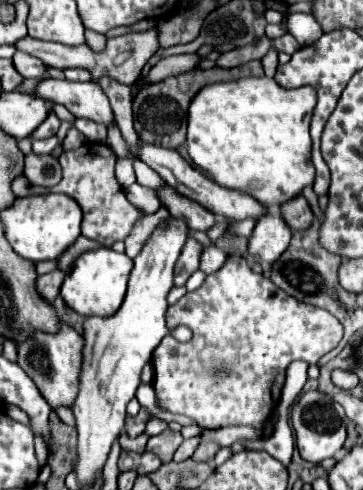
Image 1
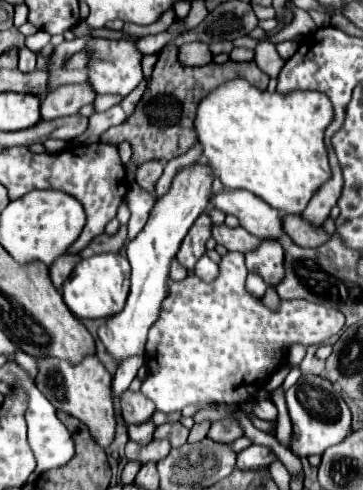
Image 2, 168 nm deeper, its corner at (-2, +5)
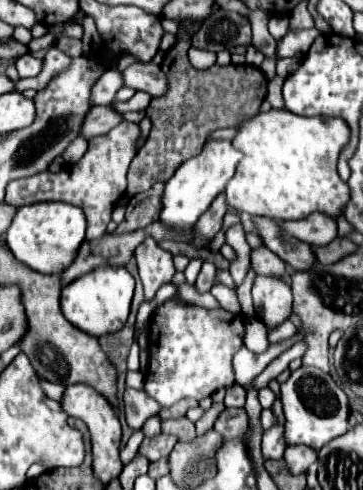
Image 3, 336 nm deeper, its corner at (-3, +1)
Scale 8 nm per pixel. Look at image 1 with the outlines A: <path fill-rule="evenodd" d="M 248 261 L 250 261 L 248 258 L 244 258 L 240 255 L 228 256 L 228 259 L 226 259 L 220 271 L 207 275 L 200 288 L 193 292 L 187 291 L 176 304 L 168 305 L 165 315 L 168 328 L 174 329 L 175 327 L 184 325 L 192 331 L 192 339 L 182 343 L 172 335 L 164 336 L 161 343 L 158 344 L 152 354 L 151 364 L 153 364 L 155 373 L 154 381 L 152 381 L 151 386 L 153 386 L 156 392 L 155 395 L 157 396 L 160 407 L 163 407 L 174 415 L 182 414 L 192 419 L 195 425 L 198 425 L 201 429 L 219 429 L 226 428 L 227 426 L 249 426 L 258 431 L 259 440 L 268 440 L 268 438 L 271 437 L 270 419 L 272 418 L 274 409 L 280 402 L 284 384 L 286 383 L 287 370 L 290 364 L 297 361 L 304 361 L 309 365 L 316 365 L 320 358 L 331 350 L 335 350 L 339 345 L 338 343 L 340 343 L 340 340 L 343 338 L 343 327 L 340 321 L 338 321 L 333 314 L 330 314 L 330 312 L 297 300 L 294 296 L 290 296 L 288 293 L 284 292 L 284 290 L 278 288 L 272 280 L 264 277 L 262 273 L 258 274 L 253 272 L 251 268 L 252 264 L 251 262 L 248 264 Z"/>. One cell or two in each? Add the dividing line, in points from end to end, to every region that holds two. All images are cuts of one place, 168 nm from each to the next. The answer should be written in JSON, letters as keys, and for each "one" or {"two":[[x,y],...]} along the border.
{"A":"one"}

